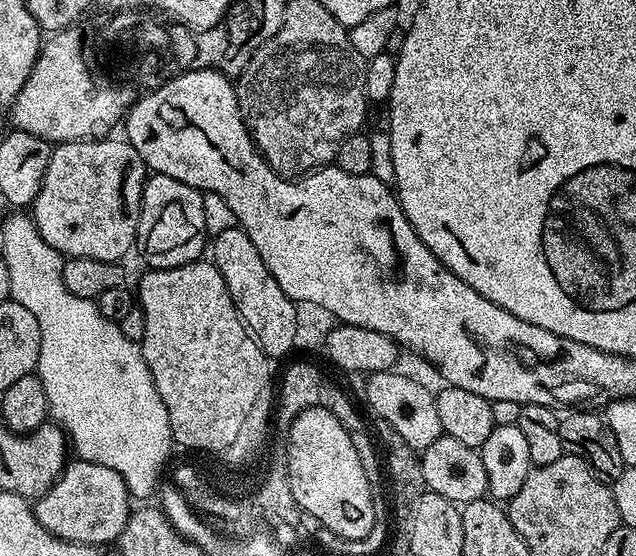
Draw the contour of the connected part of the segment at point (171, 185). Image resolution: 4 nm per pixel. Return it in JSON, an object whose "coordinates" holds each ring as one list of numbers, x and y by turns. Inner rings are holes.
{"coordinates":[[149,175,144,181,140,217,136,227,135,247,140,248,148,268,173,268,190,264,201,259,206,252,206,214,202,214,204,193,194,186,186,186,186,182,178,182,178,178]]}

